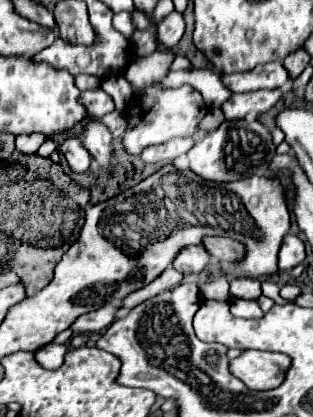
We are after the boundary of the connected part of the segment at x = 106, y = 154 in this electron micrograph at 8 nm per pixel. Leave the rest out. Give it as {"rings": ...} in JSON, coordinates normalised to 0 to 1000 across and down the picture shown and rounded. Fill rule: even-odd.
{"rings":[[[278,290],[265,309],[265,348],[291,367],[291,376],[310,386],[310,396],[329,410],[355,410],[355,386],[361,386],[361,343],[355,343],[355,319],[323,290]]]}

